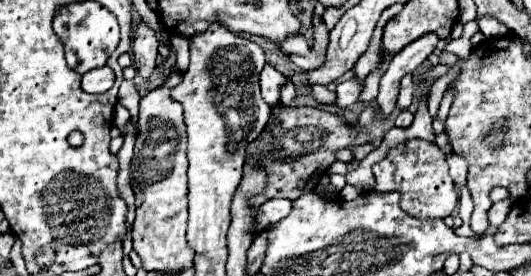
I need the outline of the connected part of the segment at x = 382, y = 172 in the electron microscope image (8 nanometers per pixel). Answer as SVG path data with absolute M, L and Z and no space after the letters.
M418 138L406 140L396 148L388 150L388 154L372 166L372 172L376 178L374 192L400 192L400 206L414 218L446 218L456 208L458 190L452 176L448 174L446 154L434 142Z

